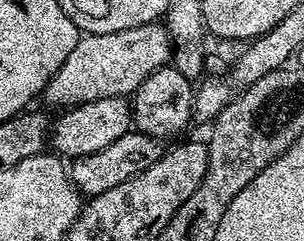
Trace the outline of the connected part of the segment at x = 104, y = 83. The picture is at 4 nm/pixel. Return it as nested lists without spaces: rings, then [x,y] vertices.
[[[157,22],[119,30],[115,34],[85,34],[78,39],[75,50],[67,54],[67,62],[63,62],[45,87],[43,100],[54,104],[57,110],[68,110],[99,98],[128,97],[136,93],[137,87],[149,75],[166,67],[172,59],[169,30]]]

